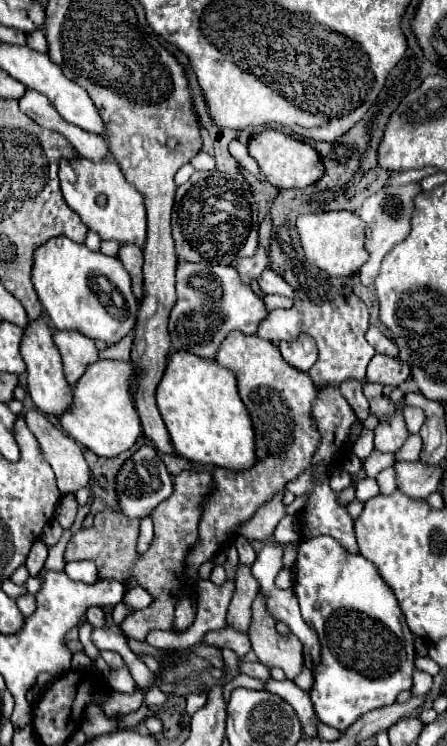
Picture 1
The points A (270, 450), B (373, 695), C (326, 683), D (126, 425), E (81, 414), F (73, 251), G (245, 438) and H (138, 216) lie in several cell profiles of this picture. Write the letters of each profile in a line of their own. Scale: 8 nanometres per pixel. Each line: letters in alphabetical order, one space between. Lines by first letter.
A
B C
D E
F
G
H

